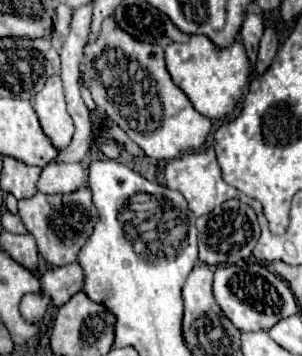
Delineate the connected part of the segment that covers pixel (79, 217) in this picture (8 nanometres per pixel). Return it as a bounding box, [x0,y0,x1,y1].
[18,187,96,267]

